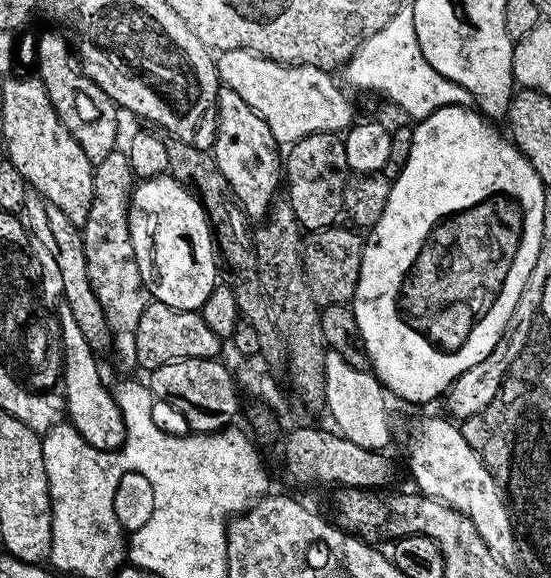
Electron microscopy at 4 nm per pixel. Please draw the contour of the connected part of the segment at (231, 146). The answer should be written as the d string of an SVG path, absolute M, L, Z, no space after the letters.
M225 86L218 89L218 129L212 155L243 213L250 218L265 217L279 195L280 181L284 176L280 148L274 142L268 122L264 122L264 118L260 118L260 114L256 114L256 110L236 94L236 90Z

